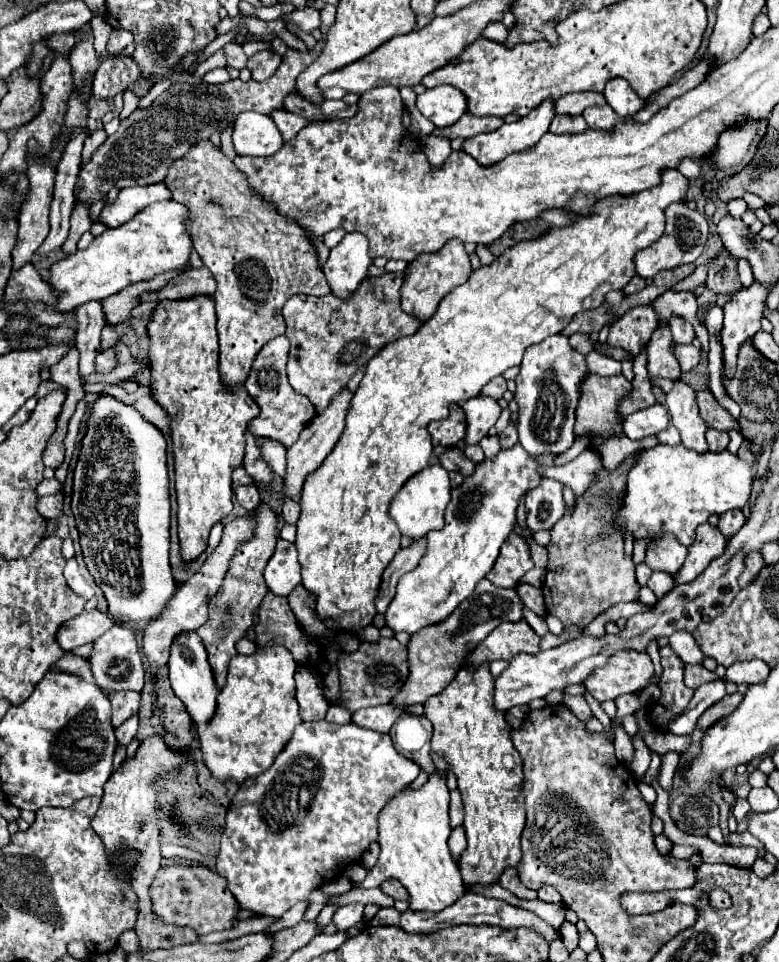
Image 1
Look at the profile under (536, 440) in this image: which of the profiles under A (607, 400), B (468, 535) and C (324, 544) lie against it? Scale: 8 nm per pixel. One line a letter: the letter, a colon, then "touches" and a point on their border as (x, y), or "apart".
A: touches (577, 404)
B: touches (534, 456)
C: touches (536, 344)

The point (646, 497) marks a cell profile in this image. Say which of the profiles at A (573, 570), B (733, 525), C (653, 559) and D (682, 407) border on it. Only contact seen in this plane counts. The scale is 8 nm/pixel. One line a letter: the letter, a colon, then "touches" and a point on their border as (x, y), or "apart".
A: touches (625, 482)
B: touches (730, 510)
C: touches (674, 537)
D: touches (693, 449)

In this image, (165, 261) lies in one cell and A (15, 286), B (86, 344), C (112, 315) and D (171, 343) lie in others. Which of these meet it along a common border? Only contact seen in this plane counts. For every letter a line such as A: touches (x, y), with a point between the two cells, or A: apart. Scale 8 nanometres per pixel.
A: touches (54, 292)
B: touches (87, 302)
C: touches (159, 273)
D: apart

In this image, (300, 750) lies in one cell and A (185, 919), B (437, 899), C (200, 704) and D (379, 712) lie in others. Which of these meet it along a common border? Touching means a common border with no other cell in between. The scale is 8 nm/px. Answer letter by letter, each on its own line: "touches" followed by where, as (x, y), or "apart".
A: touches (227, 887)
B: touches (382, 808)
C: apart
D: touches (368, 728)

